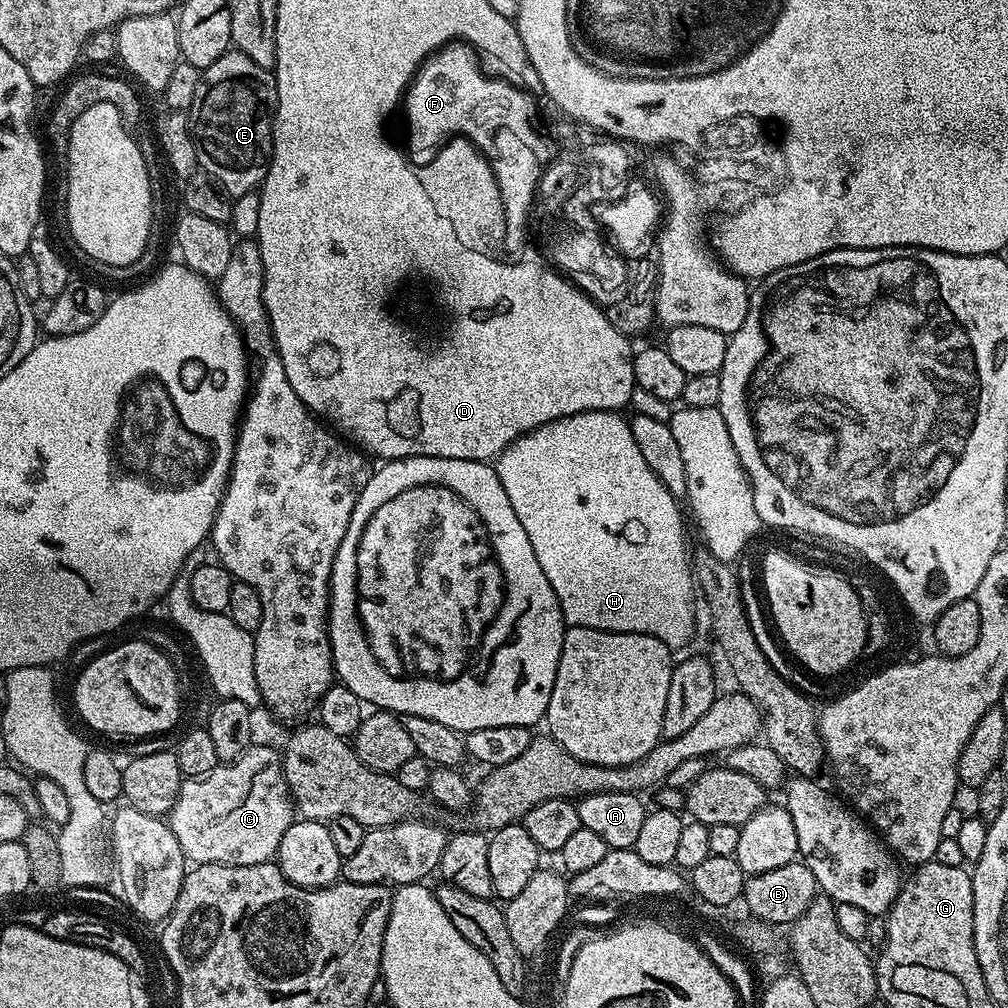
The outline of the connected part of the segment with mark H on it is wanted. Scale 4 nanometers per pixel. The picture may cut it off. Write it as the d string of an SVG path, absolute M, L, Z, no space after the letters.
M615 411L615 412L583 412L583 413L582 413L582 414L574 414L574 415L573 415L573 416L567 416L567 417L566 417L566 418L558 418L558 419L557 419L557 420L555 420L555 421L554 421L554 422L546 422L546 423L545 423L545 424L543 424L543 425L542 425L542 426L538 426L538 427L537 427L537 428L536 428L536 429L535 429L535 430L533 430L533 431L532 431L532 432L525 432L525 433L524 433L524 435L522 435L522 436L519 436L519 437L518 437L518 438L517 438L517 439L516 439L516 441L514 441L514 442L513 442L513 443L512 443L512 444L511 444L511 446L510 446L510 447L508 447L508 448L506 448L506 449L504 449L504 451L503 451L503 452L501 452L501 453L500 453L500 455L499 455L499 456L497 456L497 457L496 457L496 459L495 459L495 461L494 461L494 467L495 467L495 469L496 469L496 473L497 473L497 474L498 474L498 478L499 478L499 479L500 479L500 481L501 481L501 482L502 482L502 487L503 487L503 488L505 488L505 489L506 489L506 498L510 498L510 506L514 506L514 514L518 514L518 522L522 522L522 526L523 526L523 527L524 527L524 529L525 529L525 530L526 530L526 538L530 538L530 546L534 546L534 558L538 558L538 566L542 566L542 574L546 574L546 578L547 578L547 580L549 580L549 582L550 582L550 586L554 586L554 594L555 594L555 595L556 595L556 597L557 597L557 598L558 598L558 602L559 602L559 603L560 603L560 609L561 609L561 610L562 610L562 614L563 614L563 615L564 615L564 622L565 622L565 625L568 625L568 626L571 626L571 627L574 627L574 628L593 628L593 629L594 629L594 630L606 630L606 631L607 631L607 632L645 632L645 634L646 634L646 635L648 635L648 636L653 636L653 637L654 637L654 638L658 638L658 639L659 639L659 640L660 640L660 641L662 641L662 642L663 642L663 644L667 644L667 645L668 645L668 647L669 647L669 648L671 648L671 649L673 649L673 650L679 650L679 648L680 648L680 647L685 647L685 645L687 645L687 644L688 644L688 643L689 643L689 641L688 641L688 640L687 640L687 638L686 638L686 637L684 637L684 632L694 632L694 629L695 629L695 628L696 628L696 627L697 627L697 625L696 625L696 604L695 604L695 602L694 602L694 601L692 601L692 592L693 592L693 596L694 596L694 564L693 564L693 561L692 561L692 560L691 560L691 559L690 559L690 552L689 552L689 556L688 556L688 544L687 544L687 542L686 542L686 541L684 541L684 520L683 520L683 518L682 518L682 517L680 517L680 507L681 507L681 505L680 505L680 504L679 504L679 503L678 503L678 501L676 501L676 500L675 500L675 498L673 498L673 497L672 497L672 495L671 495L671 494L670 494L670 490L668 490L668 489L667 489L667 487L666 487L666 486L665 486L665 485L664 485L664 484L663 484L663 482L661 482L661 481L660 481L660 480L659 480L659 478L658 478L658 475L656 475L656 473L655 473L655 472L654 472L654 470L652 470L652 469L651 469L651 468L650 468L650 466L648 466L648 465L647 465L647 464L646 464L646 461L645 461L645 459L644 459L644 458L642 458L642 453L641 453L641 451L640 451L640 450L638 450L638 445L637 445L637 443L636 443L636 442L634 442L634 435L632 435L632 433L631 433L631 426L630 426L630 424L629 424L629 421L628 421L628 420L627 420L627 419L625 419L625 417L624 417L624 418L622 418L622 417L620 417L620 416L623 416L623 415L621 415L621 413L620 413L620 412L619 412L619 411Z

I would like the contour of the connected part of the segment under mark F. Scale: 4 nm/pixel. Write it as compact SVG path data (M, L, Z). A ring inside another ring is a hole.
M449 42L437 48L412 78L406 94L406 122L408 123L408 159L413 165L429 164L441 148L453 138L470 141L478 151L486 148L490 134L500 132L500 126L514 126L522 140L538 134L542 144L550 144L549 137L536 123L536 108L527 91L495 75L487 76L480 69L481 57L467 42Z

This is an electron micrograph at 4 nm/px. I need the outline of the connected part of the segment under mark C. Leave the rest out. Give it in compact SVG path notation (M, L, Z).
M253 743L236 760L217 764L210 774L190 776L181 783L178 798L166 816L168 825L182 846L185 861L198 864L233 864L254 866L277 859L282 834L294 823L292 794L284 777L284 762L279 751L268 744Z

